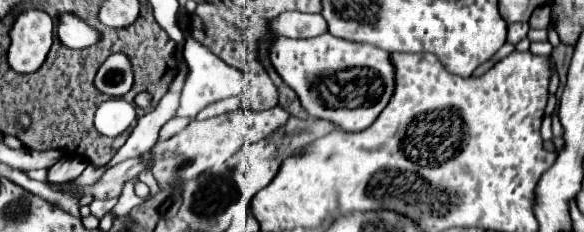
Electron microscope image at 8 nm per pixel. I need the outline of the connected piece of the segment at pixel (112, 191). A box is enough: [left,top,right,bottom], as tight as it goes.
[79,158,143,200]

